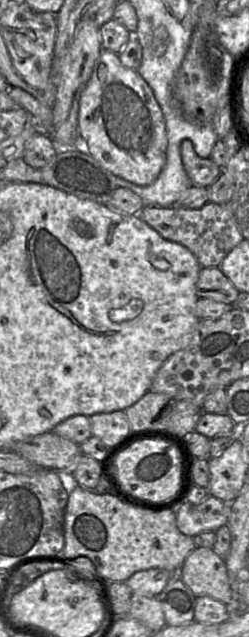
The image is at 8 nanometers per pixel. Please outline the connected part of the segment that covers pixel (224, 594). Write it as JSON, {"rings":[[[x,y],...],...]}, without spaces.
{"rings":[[[196,547],[185,559],[178,576],[196,597],[209,596],[227,606],[233,600],[225,559],[212,548]]]}

